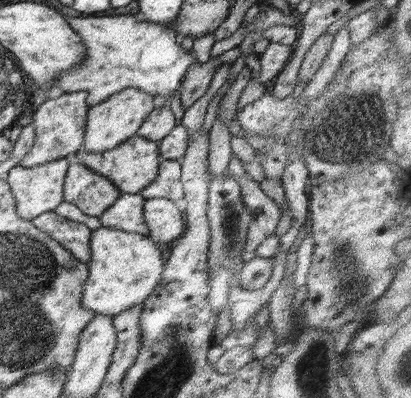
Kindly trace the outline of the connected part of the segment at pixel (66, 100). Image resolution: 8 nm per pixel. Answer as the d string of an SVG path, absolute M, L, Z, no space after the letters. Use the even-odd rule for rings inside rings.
M85 91L63 93L56 99L48 99L34 109L35 140L26 156L21 159L24 167L36 167L62 158L71 158L83 149L89 105Z

